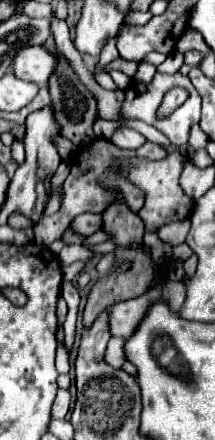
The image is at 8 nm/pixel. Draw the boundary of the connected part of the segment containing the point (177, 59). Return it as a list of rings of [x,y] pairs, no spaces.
[[[173,52],[173,54],[167,56],[167,60],[163,64],[159,64],[159,72],[175,74],[175,72],[179,72],[181,66],[183,66],[183,54],[181,52]]]

